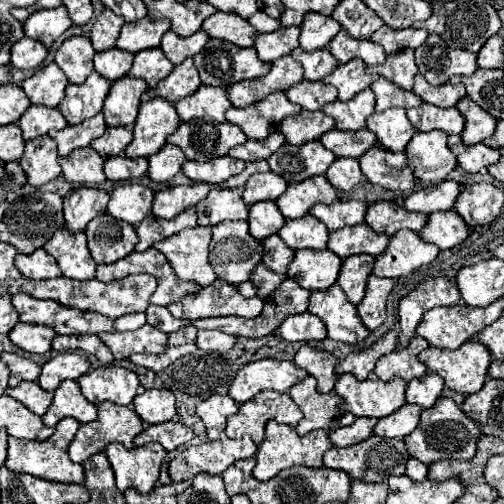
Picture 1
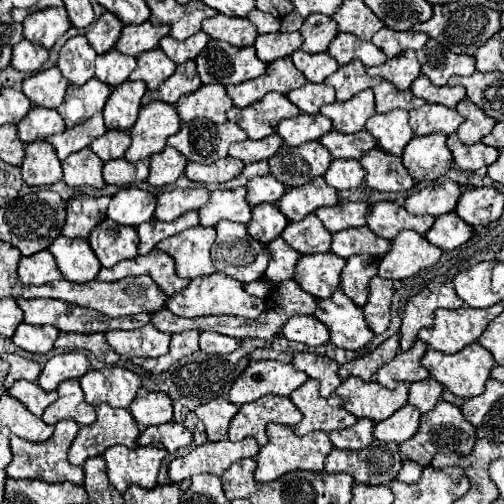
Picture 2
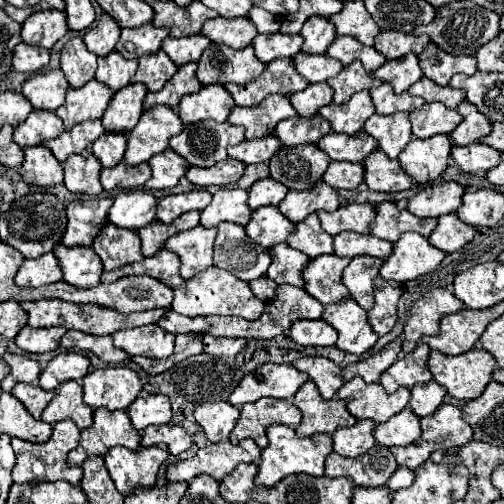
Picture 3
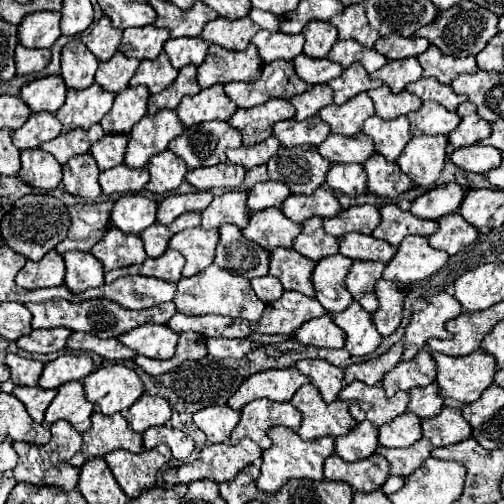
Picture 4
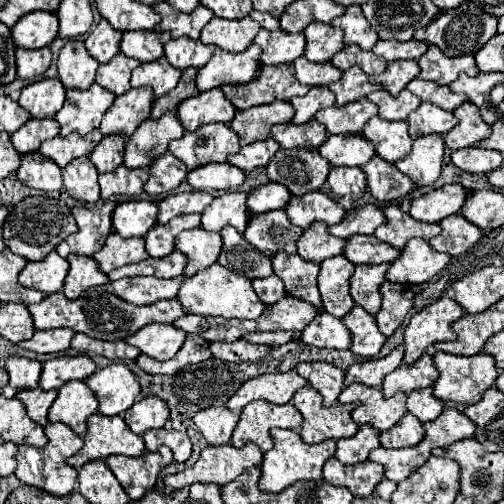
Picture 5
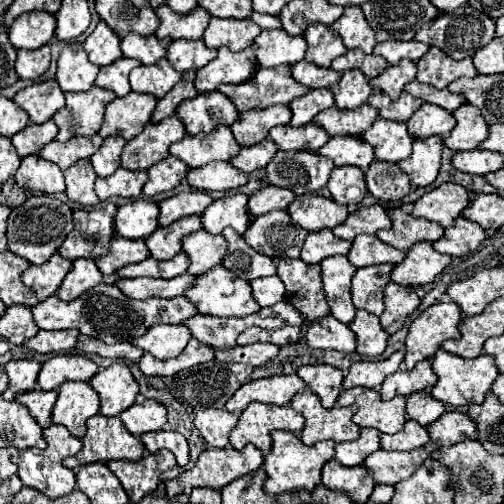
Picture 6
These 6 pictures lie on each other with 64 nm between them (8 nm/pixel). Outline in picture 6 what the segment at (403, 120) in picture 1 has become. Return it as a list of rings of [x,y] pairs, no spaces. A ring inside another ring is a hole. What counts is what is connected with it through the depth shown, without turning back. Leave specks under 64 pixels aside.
[[[374,120],[372,128],[364,132],[364,140],[374,146],[374,154],[378,160],[400,162],[412,152],[412,136],[406,130],[404,122],[390,120]]]

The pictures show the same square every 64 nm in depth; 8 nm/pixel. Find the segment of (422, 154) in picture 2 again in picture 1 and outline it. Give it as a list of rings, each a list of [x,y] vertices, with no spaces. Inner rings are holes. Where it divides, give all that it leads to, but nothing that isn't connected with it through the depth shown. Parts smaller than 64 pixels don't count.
[[[440,130],[416,132],[406,146],[406,156],[420,182],[442,182],[454,168],[456,156],[446,146],[448,134]]]

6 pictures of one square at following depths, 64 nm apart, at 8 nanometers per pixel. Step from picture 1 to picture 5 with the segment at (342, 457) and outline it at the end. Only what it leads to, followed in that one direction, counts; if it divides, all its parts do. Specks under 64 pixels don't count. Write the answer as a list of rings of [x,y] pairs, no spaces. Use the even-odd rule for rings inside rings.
[[[330,458],[324,464],[324,480],[336,486],[346,486],[354,496],[368,496],[384,478],[384,466],[376,462],[360,462],[356,466],[344,466],[338,458]]]

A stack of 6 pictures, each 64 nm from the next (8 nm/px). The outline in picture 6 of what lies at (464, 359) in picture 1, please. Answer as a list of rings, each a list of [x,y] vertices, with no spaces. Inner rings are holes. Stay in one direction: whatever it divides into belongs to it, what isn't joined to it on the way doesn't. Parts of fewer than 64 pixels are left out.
[[[438,350],[432,360],[432,366],[434,366],[434,372],[438,374],[438,382],[430,390],[430,394],[432,394],[432,398],[436,398],[444,404],[452,404],[452,406],[480,404],[484,400],[484,396],[490,392],[496,376],[498,376],[498,368],[496,368],[492,356],[488,356],[488,354],[480,354],[478,358],[466,360],[466,358],[456,358],[450,352]]]

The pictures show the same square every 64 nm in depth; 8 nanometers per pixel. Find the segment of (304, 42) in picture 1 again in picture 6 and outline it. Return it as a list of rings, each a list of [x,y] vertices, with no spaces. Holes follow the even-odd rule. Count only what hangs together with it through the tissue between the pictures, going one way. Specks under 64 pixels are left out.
[[[312,24],[306,28],[304,38],[308,42],[308,50],[306,50],[306,60],[314,62],[316,66],[328,68],[330,62],[340,56],[342,52],[346,52],[340,36],[326,24]]]

